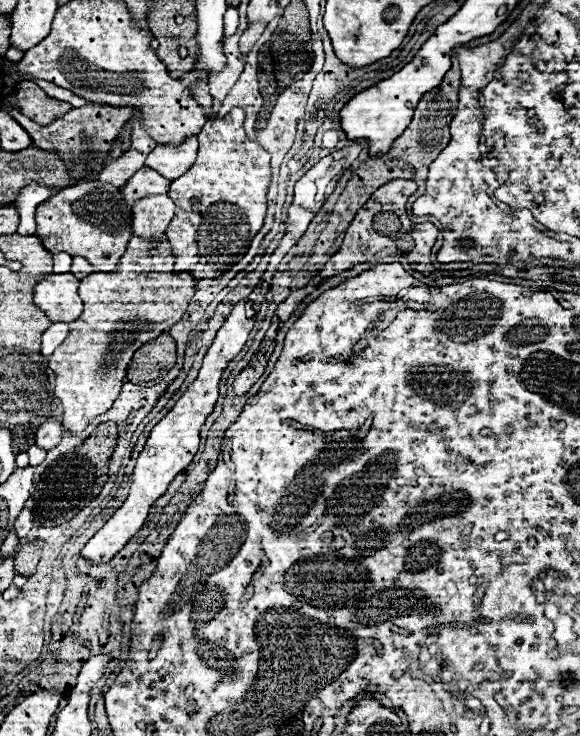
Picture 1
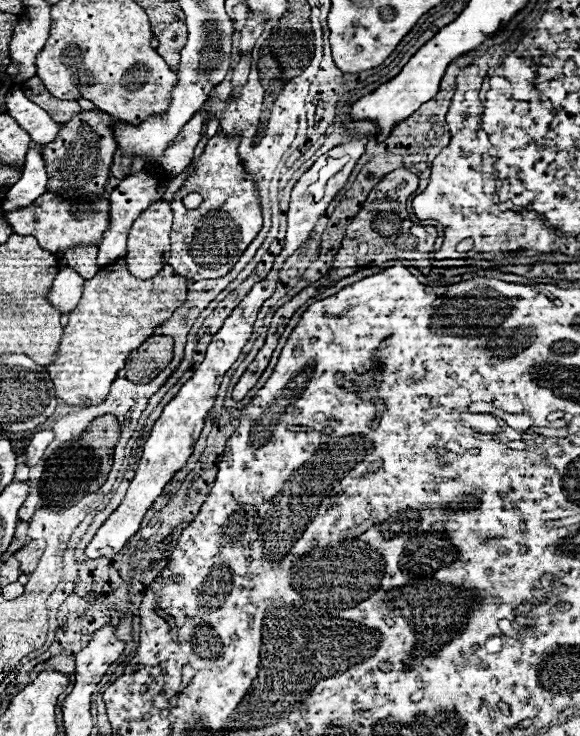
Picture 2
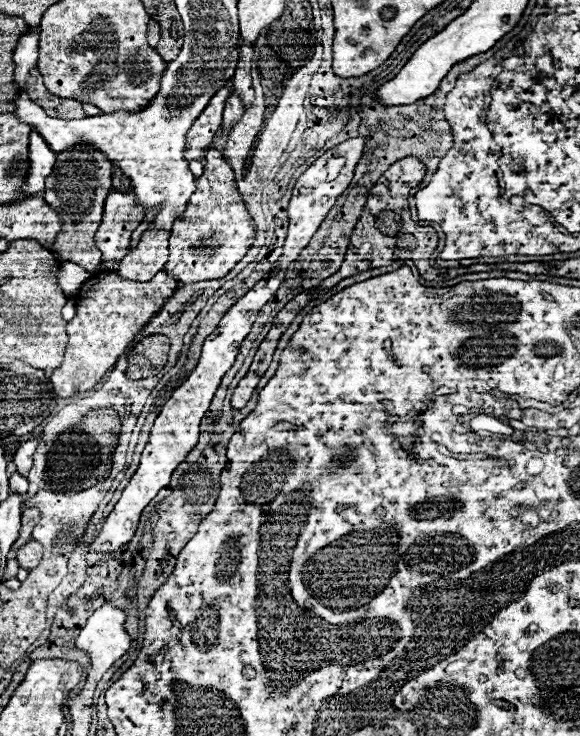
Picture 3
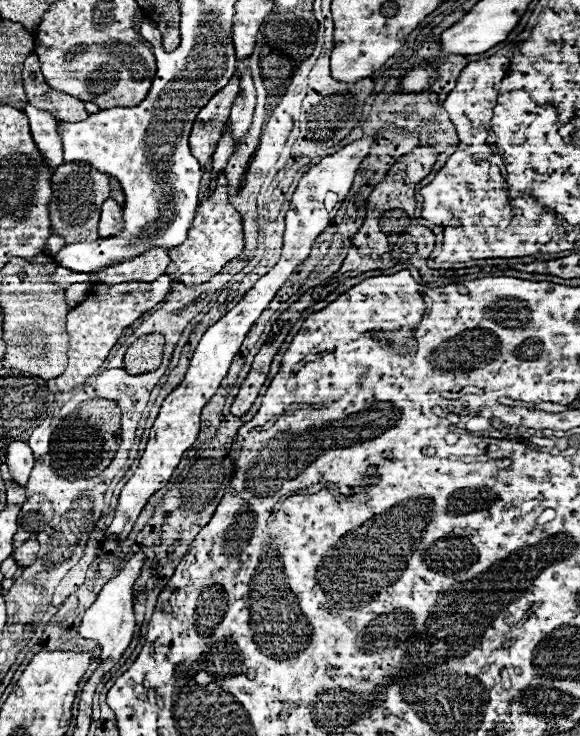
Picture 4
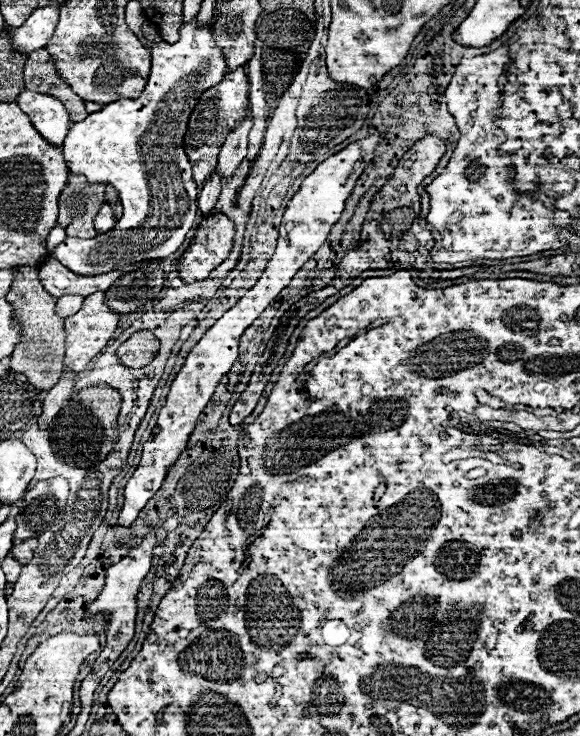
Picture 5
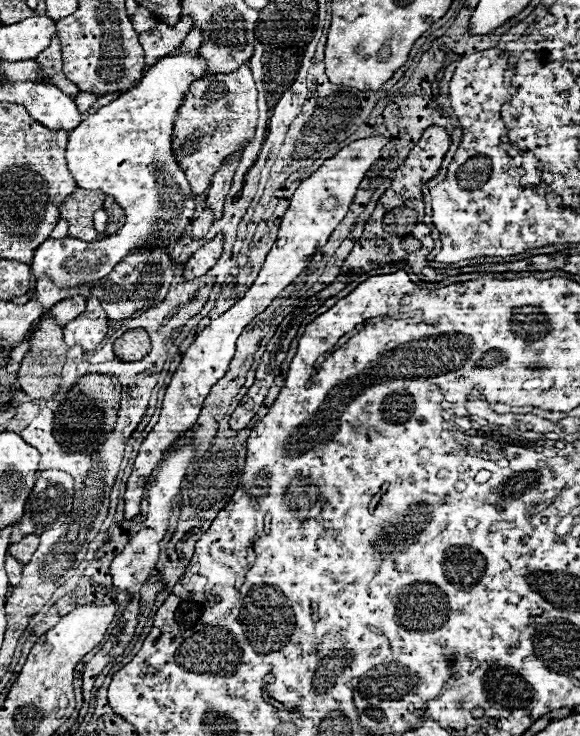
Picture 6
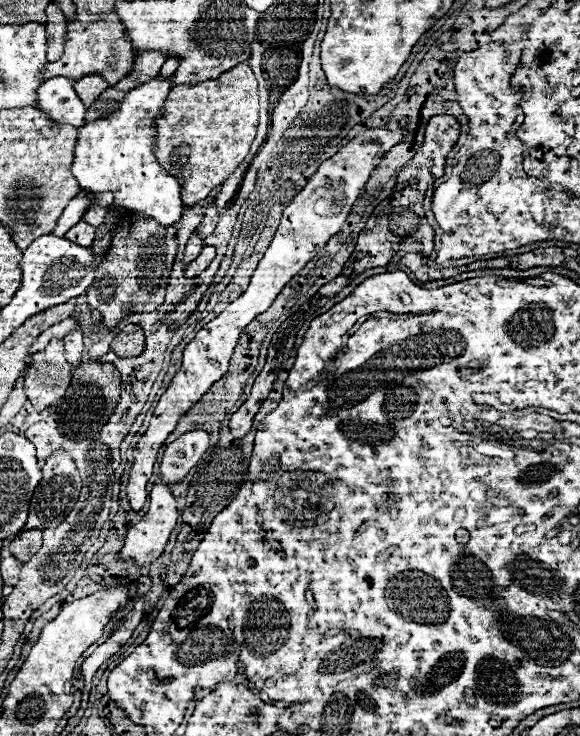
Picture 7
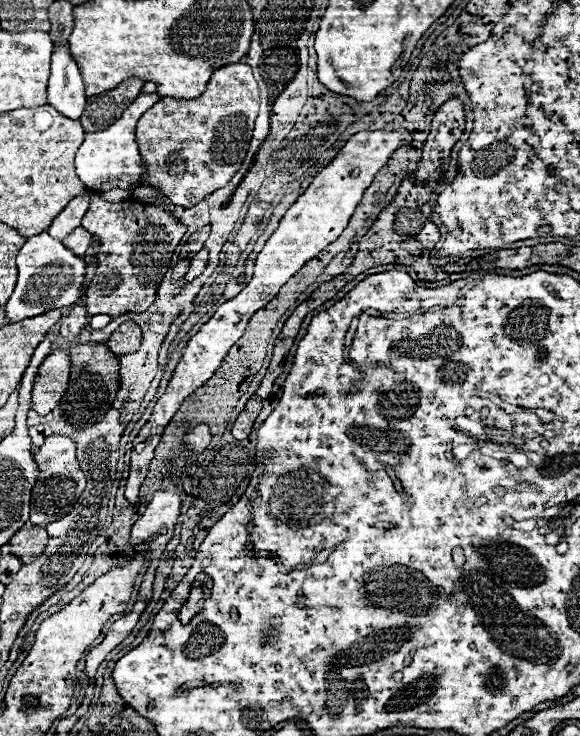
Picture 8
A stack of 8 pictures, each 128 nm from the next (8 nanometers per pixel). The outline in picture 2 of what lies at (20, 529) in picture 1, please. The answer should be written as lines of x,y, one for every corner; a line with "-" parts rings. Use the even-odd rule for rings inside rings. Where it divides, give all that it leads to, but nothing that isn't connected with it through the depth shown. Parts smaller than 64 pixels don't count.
30,482
30,494
28,494
28,498
24,500
24,504
22,504
22,508
20,508
20,514
18,514
20,520
30,520
38,504
40,504
38,484
36,484
36,482

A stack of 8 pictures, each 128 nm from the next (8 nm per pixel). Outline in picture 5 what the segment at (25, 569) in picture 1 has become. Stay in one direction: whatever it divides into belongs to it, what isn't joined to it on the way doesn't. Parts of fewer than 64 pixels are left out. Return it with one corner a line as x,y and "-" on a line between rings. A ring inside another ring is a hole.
28,538
28,540
20,542
18,546
14,546
14,548
10,550
10,554
12,554
20,564
28,564
28,562
32,560
32,556
34,556
36,546
38,546
38,538

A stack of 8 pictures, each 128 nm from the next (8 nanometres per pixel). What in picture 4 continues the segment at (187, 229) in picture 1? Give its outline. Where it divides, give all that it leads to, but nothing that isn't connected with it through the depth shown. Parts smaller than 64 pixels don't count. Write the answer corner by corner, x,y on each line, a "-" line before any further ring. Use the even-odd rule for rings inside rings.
224,174
218,178
216,190
210,196
204,196
196,208
196,216
192,226
188,228
188,238
184,244
172,248
170,252
170,264
166,268
166,274
172,276
172,280
182,282
186,286
208,282
214,274
222,270
222,266
234,258
240,256
244,238
242,238
242,218
240,214
228,204
226,194
226,178

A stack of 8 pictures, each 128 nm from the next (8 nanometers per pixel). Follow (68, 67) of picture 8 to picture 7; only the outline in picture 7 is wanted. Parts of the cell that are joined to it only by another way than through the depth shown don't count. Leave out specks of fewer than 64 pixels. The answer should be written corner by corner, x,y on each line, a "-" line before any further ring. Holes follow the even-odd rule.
68,76
48,78
38,90
36,106
60,124
82,126
86,108
74,90
74,82
76,80
72,80

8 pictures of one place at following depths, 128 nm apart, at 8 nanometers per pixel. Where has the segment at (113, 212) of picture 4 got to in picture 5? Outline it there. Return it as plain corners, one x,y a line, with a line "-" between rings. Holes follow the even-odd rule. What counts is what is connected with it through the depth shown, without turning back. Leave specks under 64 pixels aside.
104,204
94,220
94,227
97,233
102,234
108,232
108,230
112,230
112,220
114,220
112,218
112,208
108,204

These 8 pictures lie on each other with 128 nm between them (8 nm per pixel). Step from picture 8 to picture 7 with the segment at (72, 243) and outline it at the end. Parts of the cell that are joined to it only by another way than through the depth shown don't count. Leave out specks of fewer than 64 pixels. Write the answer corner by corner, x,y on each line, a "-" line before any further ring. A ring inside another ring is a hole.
78,222
74,228
70,228
70,230
64,234
64,238
70,240
70,242
76,242
78,246
90,248
90,246
92,246
92,240
94,240
94,228
88,226
86,222

